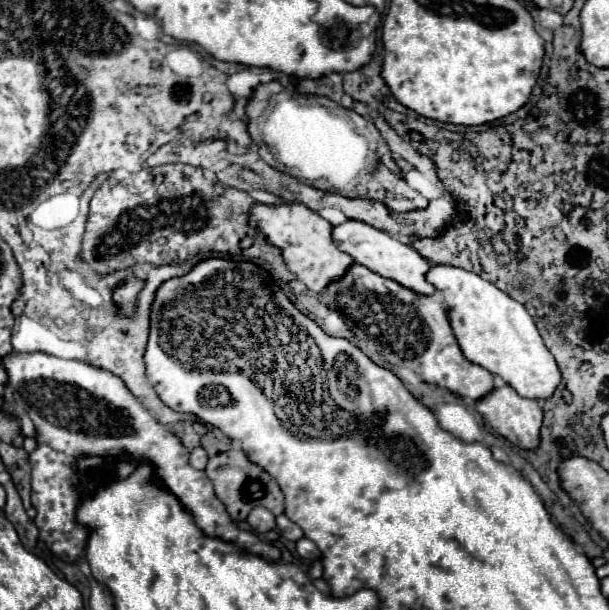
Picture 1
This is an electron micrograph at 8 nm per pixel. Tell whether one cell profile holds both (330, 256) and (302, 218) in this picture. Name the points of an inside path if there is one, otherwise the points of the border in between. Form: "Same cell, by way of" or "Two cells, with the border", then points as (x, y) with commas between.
Same cell, by way of (326, 256)

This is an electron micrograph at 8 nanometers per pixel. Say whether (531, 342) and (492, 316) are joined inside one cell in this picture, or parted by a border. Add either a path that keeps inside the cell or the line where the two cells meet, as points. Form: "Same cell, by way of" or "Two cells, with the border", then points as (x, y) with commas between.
Same cell, by way of (512, 334)

